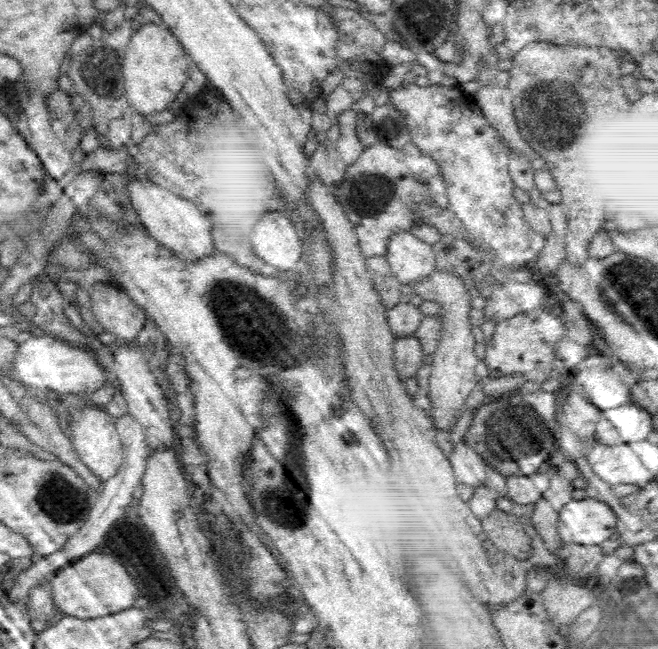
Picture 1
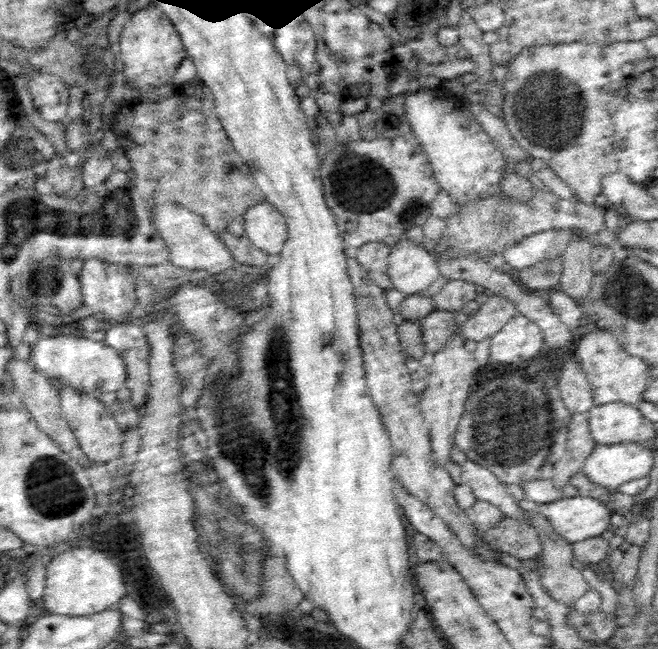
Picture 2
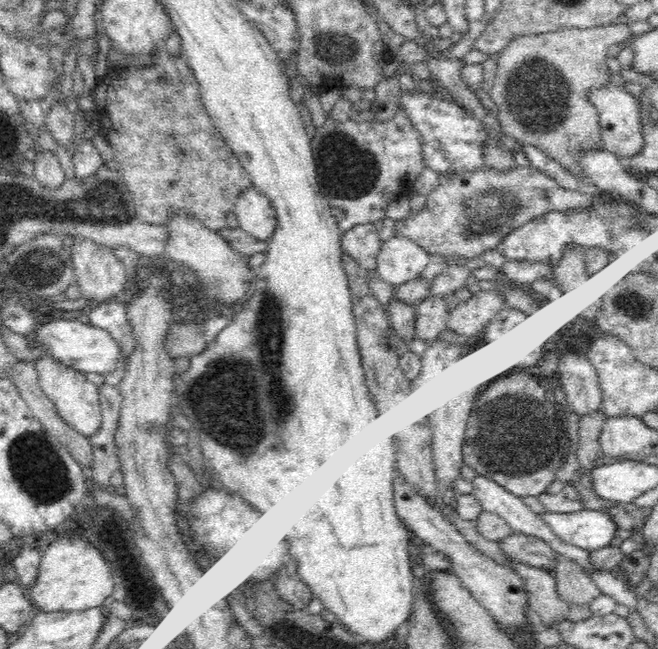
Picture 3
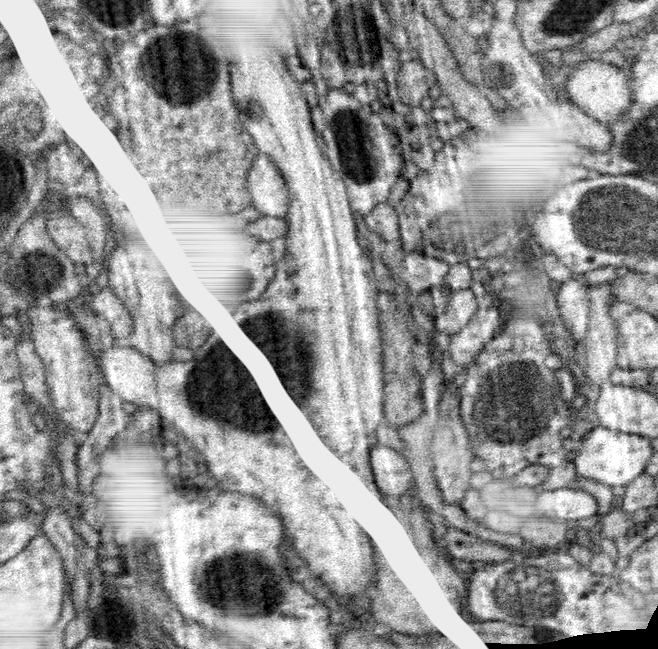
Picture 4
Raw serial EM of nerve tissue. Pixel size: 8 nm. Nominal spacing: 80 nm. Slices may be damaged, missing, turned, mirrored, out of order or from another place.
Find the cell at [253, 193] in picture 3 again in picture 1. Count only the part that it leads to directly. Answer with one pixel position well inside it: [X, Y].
[275, 241]

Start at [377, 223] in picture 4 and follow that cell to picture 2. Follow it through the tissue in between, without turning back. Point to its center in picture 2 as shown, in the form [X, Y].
[374, 257]

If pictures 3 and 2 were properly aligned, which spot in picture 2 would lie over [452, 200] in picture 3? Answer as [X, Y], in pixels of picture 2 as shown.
[462, 212]

